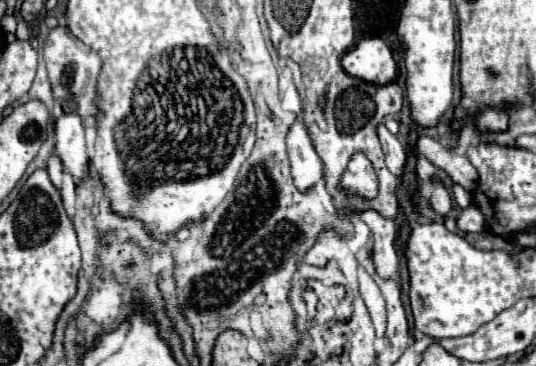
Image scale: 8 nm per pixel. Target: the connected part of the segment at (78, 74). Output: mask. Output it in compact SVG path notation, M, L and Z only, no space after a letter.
M58 24L48 32L48 38L44 42L44 60L48 66L48 76L52 82L54 98L62 108L76 110L82 118L84 116L96 116L96 92L94 92L94 82L100 72L100 58L98 54L86 46L80 38L76 38L66 24Z

